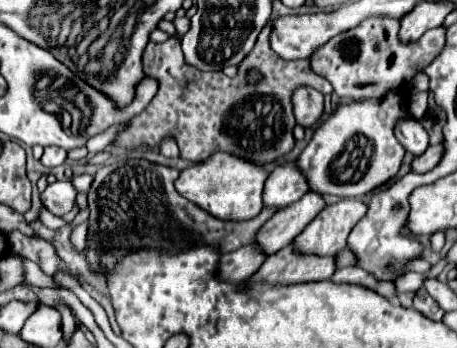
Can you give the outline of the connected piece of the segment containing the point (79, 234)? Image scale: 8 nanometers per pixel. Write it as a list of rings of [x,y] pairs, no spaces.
[[[87,222],[79,224],[75,230],[73,230],[73,236],[71,236],[71,242],[77,250],[83,250],[85,248],[85,242],[87,242]]]

